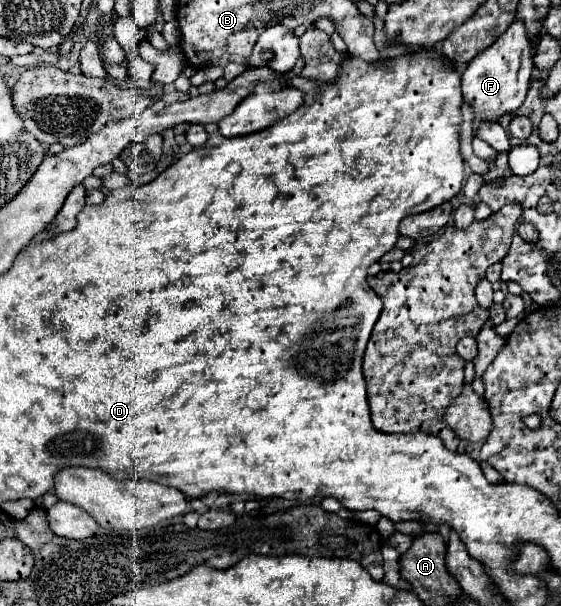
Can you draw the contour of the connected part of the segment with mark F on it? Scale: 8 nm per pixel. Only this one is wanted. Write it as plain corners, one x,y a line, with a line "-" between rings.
516,19
496,41
494,47
488,47
478,57
474,57
466,71
462,73
462,95
474,107
474,129
482,121
496,121
500,115
516,111
528,93
530,71
534,67
532,47
526,37
526,27

